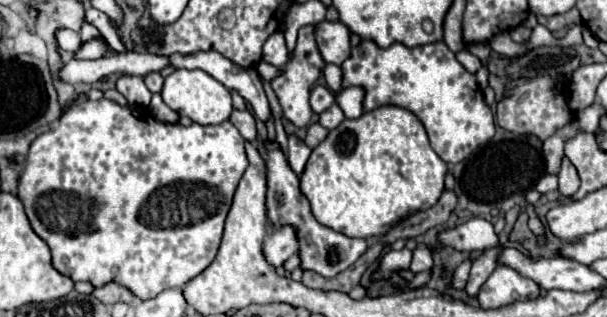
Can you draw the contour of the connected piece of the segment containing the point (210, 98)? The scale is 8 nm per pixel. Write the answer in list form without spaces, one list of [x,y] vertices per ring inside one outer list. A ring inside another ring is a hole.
[[[175,70],[173,74],[165,78],[161,96],[169,108],[173,108],[179,114],[189,116],[197,124],[221,124],[229,120],[233,112],[231,92],[203,70]]]

